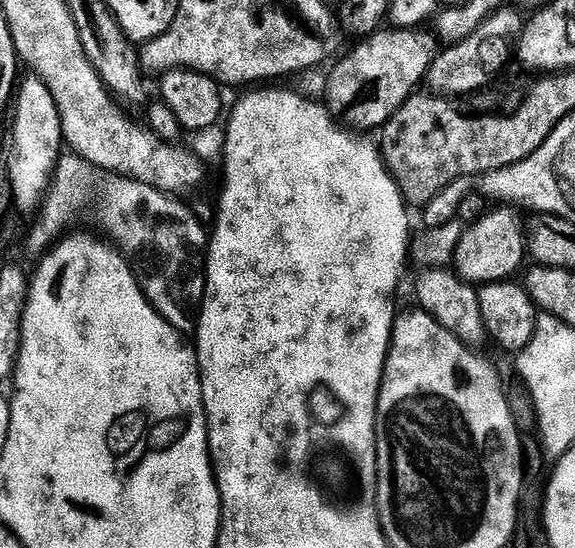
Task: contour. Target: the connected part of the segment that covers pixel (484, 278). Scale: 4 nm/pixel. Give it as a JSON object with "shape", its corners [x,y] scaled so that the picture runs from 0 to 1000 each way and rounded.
{"shape":[[[890,380],[866,381],[871,383],[840,394],[807,420],[784,471],[784,480],[791,484],[790,496],[797,505],[826,524],[890,507],[896,502],[892,498],[908,489],[906,480],[917,469],[917,436],[908,403],[904,407],[892,394]]]}

